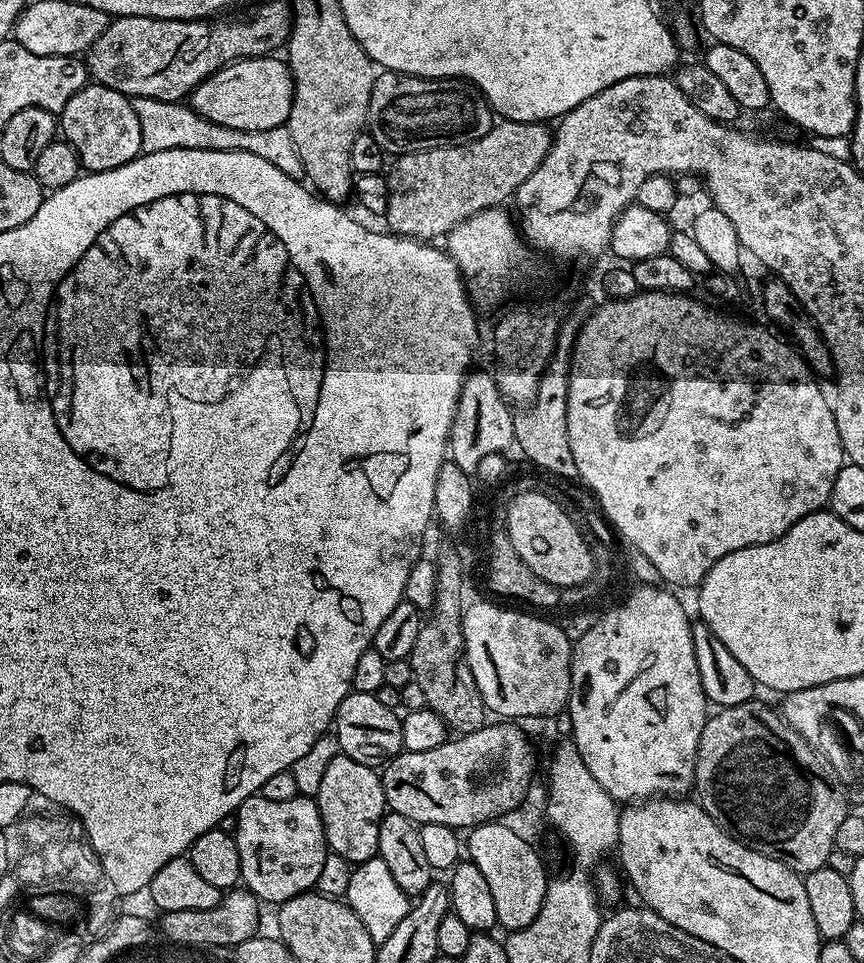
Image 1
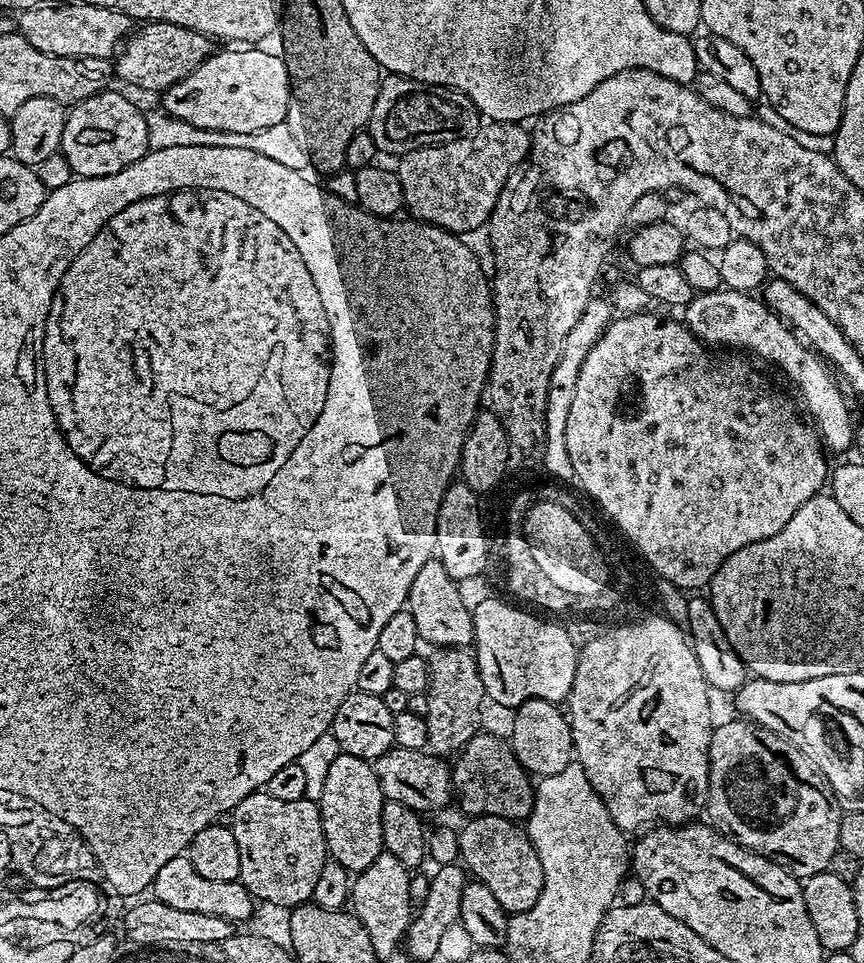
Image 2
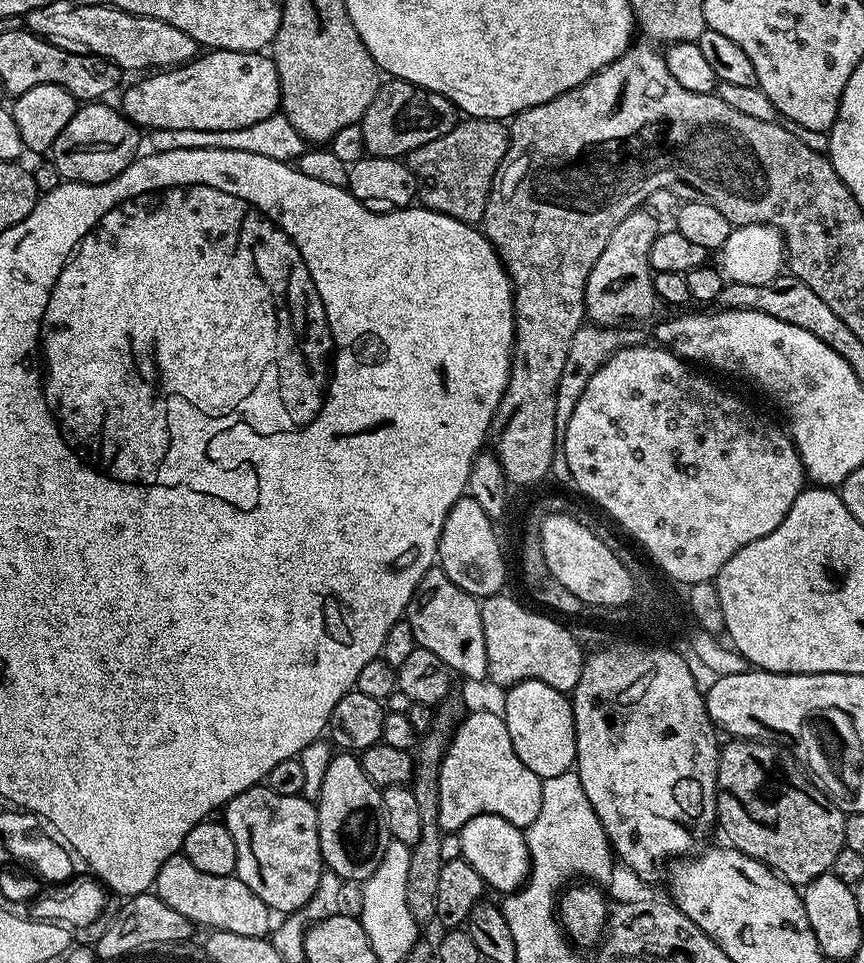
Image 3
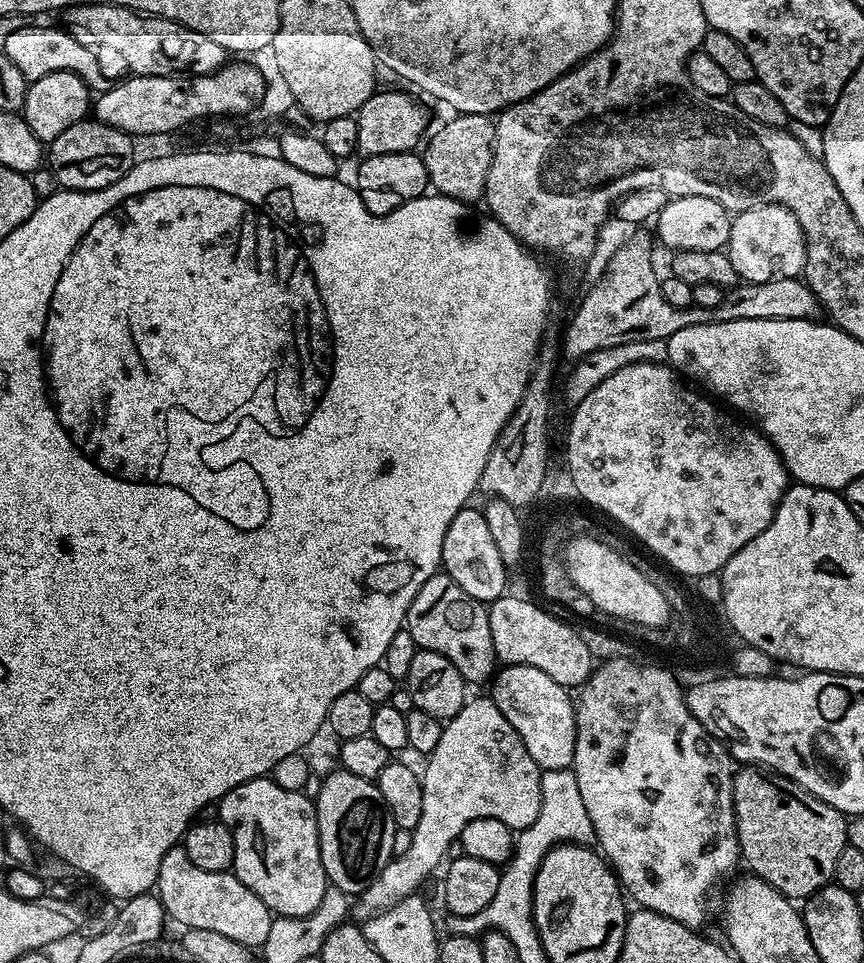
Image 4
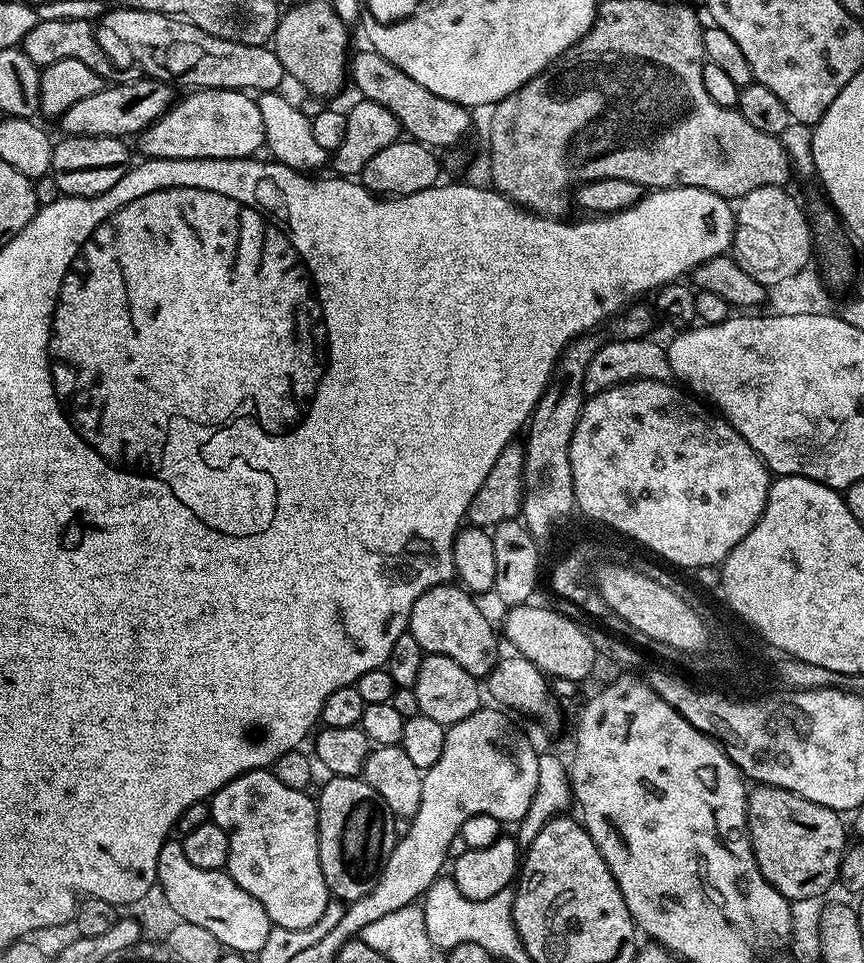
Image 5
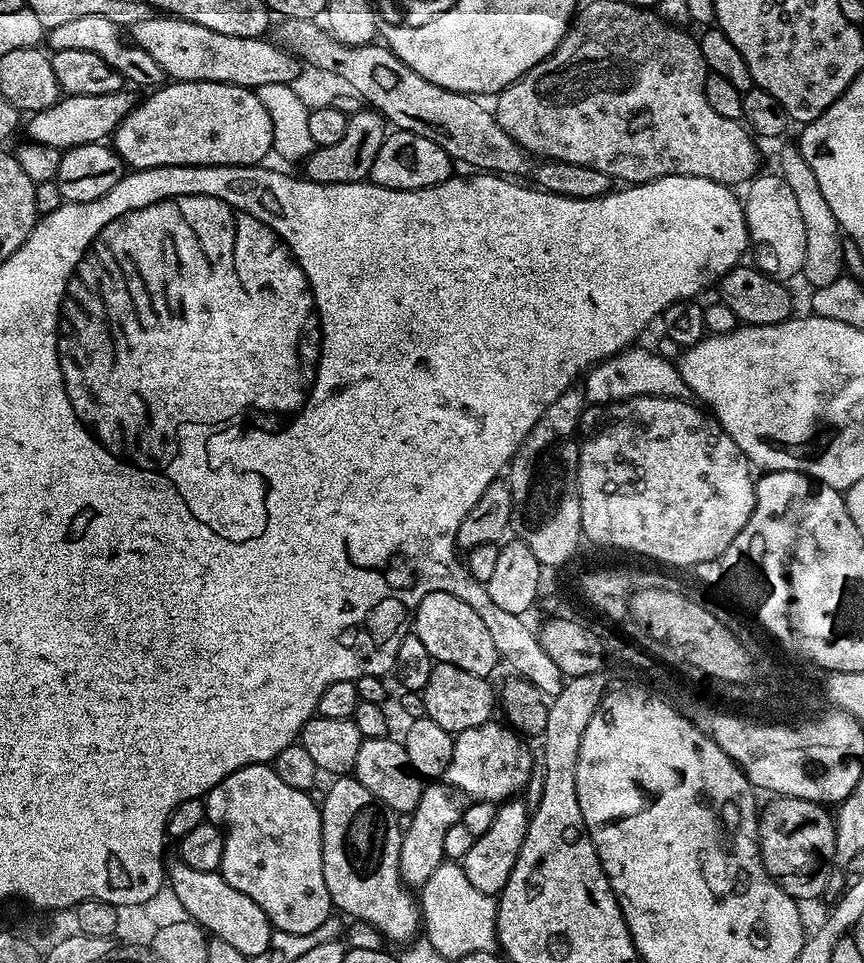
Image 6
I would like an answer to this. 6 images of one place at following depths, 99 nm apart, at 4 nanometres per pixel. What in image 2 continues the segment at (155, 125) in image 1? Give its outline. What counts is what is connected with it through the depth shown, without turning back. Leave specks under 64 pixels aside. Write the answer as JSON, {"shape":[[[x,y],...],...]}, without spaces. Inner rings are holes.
{"shape":[[[163,110],[149,111],[148,118],[148,146],[153,152],[170,150],[170,146],[222,146],[223,148],[237,148],[244,153],[262,154],[266,158],[274,158],[274,162],[282,162],[282,166],[290,166],[290,170],[304,172],[309,167],[308,155],[302,146],[290,134],[287,122],[278,126],[266,126],[266,130],[254,130],[254,134],[234,134],[233,132],[219,132],[218,130],[202,130],[198,126],[190,126],[190,122],[182,122]]]}

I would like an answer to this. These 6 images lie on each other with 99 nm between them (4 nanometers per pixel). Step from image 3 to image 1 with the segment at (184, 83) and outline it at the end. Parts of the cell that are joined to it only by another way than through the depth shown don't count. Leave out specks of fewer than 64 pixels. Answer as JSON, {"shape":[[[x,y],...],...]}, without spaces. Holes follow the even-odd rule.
{"shape":[[[275,55],[253,56],[250,60],[235,60],[206,78],[192,91],[190,106],[202,118],[215,124],[230,126],[230,130],[270,130],[288,123],[292,109],[292,70]]]}

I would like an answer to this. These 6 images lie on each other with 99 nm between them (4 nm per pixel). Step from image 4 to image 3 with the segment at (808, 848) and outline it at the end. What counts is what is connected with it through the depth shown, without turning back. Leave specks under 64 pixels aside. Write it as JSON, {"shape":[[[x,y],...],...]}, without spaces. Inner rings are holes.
{"shape":[[[732,738],[720,749],[718,778],[716,779],[716,815],[719,827],[724,827],[731,847],[745,852],[755,860],[767,864],[773,872],[790,884],[803,886],[825,875],[828,868],[845,851],[844,822],[846,813],[828,799],[811,779],[804,777],[805,769],[796,765],[791,751],[762,740]]]}

